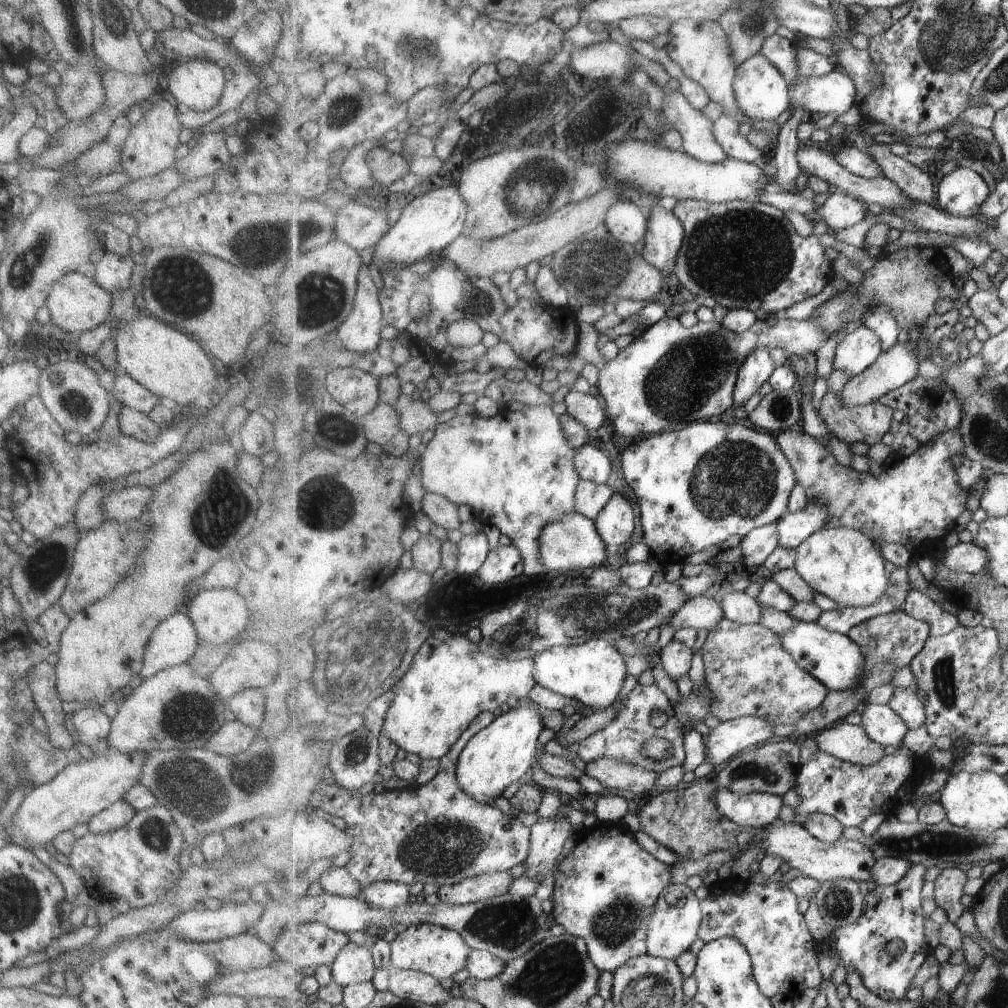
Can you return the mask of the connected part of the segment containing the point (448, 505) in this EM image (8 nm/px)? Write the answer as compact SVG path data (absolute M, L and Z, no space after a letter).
M429 492L423 496L421 510L425 511L437 526L447 530L461 528L459 505L452 503L447 497Z

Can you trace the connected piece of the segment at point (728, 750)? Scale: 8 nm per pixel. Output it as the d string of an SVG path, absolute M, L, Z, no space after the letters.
M739 717L721 722L703 736L705 762L719 766L743 751L774 739L773 726L761 717Z

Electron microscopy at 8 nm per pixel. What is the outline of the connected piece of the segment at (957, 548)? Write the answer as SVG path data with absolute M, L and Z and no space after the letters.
M973 540L968 543L959 542L954 547L947 548L945 552L946 556L941 562L951 570L977 574L988 572L988 550Z

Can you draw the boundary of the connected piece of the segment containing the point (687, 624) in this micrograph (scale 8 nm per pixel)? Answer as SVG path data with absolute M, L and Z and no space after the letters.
M712 593L695 597L686 602L670 618L670 624L675 630L692 629L701 630L705 628L708 631L713 630L724 618L724 610L721 602L713 598Z

